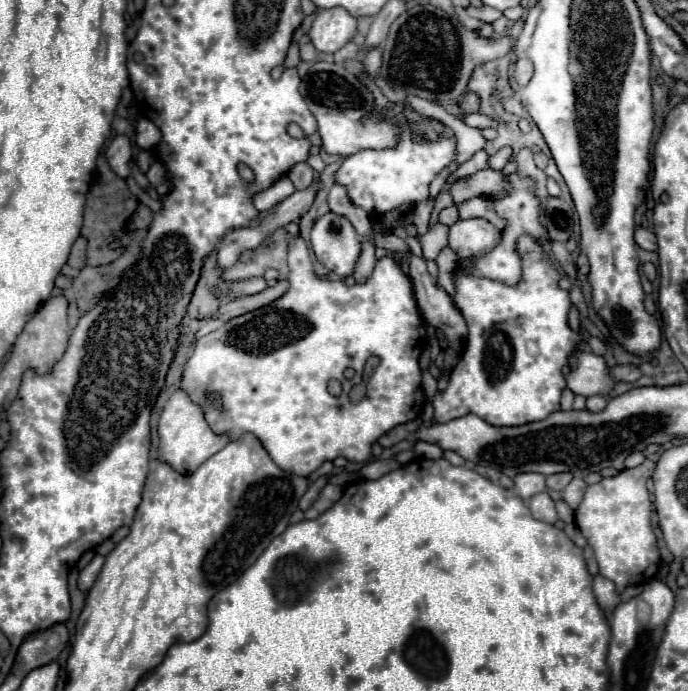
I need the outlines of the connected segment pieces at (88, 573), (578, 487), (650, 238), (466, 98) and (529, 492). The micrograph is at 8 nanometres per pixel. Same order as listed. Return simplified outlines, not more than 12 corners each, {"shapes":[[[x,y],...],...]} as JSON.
{"shapes":[[[95,555],[93,561],[79,573],[77,585],[89,591],[105,557]],[[575,479],[565,487],[563,501],[577,509],[585,489],[585,481]],[[645,227],[635,229],[635,243],[641,249],[657,251],[655,235]],[[465,93],[461,99],[463,113],[475,113],[479,97]],[[521,473],[513,479],[523,501],[547,491],[545,475]]]}

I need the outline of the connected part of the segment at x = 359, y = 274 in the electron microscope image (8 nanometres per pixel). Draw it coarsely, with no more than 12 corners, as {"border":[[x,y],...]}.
{"border":[[363,241],[355,267],[355,283],[365,283],[377,263],[375,247]]}

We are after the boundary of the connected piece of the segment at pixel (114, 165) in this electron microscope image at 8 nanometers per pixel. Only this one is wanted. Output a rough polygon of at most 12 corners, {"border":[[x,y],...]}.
{"border":[[117,135],[107,147],[109,167],[121,177],[129,175],[131,143]]}

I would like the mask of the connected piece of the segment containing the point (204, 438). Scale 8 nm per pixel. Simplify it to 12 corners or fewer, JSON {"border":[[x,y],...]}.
{"border":[[177,389],[159,417],[159,459],[191,473],[229,443]]}

